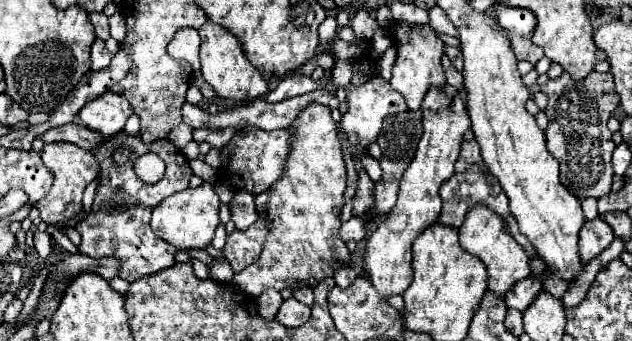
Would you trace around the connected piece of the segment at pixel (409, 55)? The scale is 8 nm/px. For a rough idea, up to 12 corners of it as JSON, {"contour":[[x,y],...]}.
{"contour":[[393,21],[389,83],[409,109],[445,83],[445,43],[429,25]]}

